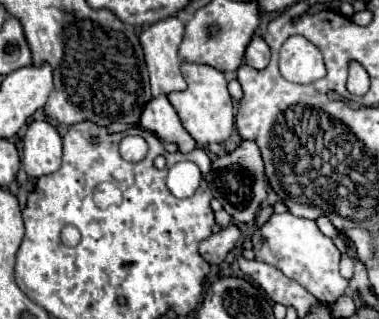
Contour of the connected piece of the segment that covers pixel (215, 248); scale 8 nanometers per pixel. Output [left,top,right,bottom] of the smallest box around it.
[199,224,241,264]

